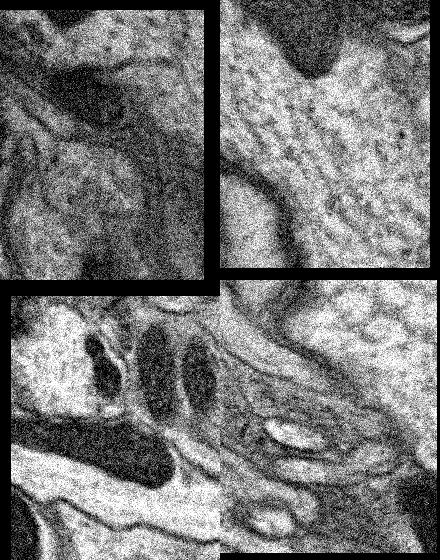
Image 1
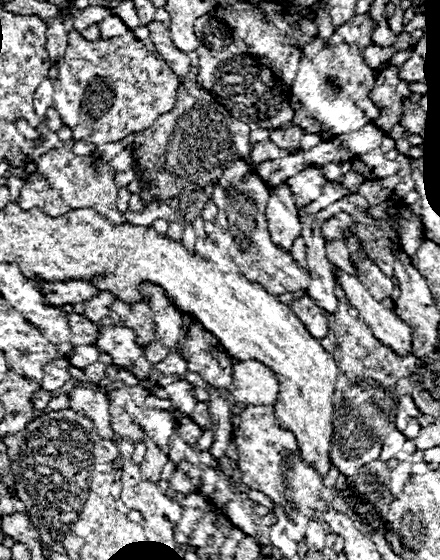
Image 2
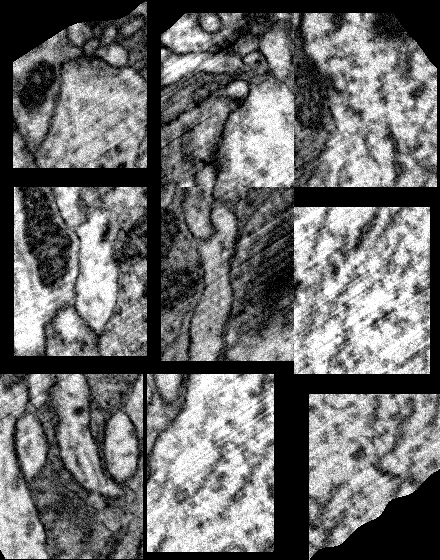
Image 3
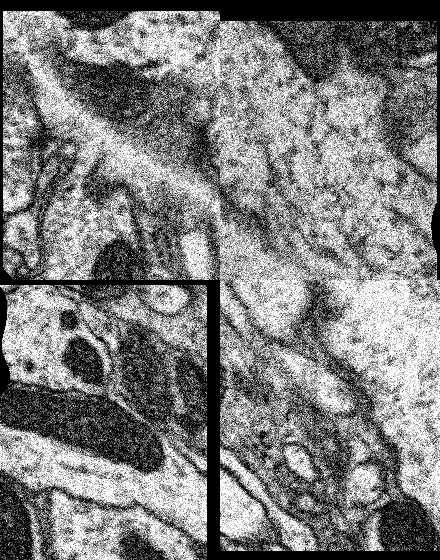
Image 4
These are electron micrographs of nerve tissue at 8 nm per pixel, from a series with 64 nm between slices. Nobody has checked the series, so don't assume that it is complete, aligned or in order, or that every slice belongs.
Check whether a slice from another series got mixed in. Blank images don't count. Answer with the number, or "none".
2

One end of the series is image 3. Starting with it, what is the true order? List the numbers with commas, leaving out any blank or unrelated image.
3, 1, 4

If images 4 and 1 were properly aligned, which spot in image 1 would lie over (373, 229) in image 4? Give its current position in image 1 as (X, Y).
(378, 191)

